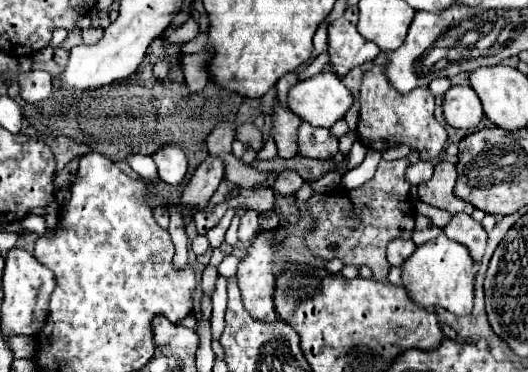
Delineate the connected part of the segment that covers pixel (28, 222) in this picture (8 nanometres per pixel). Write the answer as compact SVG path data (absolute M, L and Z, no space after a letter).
M29 214L27 215L27 217L24 218L24 220L20 220L19 223L26 232L35 232L39 236L46 233L44 216Z

